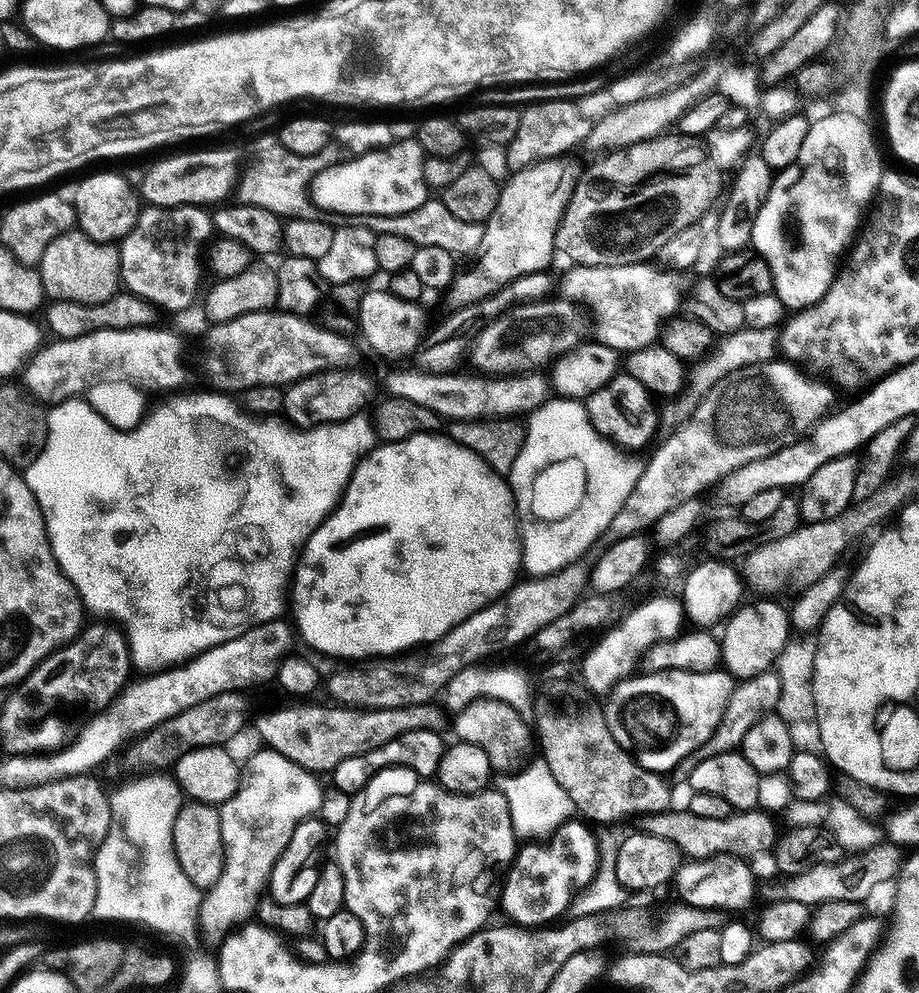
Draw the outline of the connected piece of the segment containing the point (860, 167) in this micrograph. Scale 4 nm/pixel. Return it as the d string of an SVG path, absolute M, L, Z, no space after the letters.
M837 110L830 112L829 116L824 116L821 120L813 119L809 123L806 142L802 142L798 158L790 166L775 173L768 197L762 210L758 210L752 231L751 247L757 248L760 251L757 252L759 259L765 260L770 266L770 274L774 278L774 295L788 310L809 308L824 297L838 271L836 259L845 255L854 233L865 219L864 207L871 200L873 203L880 186L880 152L868 129L869 121Z

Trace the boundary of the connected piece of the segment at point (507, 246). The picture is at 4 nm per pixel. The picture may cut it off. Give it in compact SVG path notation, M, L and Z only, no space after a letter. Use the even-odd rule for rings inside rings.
M553 158L539 160L507 178L508 181L503 181L494 214L490 214L483 225L481 244L474 256L476 272L472 268L465 272L463 269L443 293L445 302L452 304L450 306L463 306L469 301L481 300L490 295L490 290L499 290L519 276L545 271L554 257L556 231L572 197L578 179L577 169L572 169L568 158ZM476 276L485 285L476 284Z

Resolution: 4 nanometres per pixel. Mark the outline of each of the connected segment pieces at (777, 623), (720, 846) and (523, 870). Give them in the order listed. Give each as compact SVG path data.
M772 598L756 599L760 600L754 601L753 604L745 603L728 617L723 625L723 628L725 627L724 636L719 637L720 659L723 667L737 681L748 680L751 676L769 671L777 663L779 654L790 637L789 613L786 608L783 608L780 604L775 604L777 601Z
M687 810L650 812L639 817L638 828L651 836L666 838L666 842L674 842L681 854L693 861L707 860L721 854L728 858L751 858L759 852L771 853L778 839L775 822L760 811L742 812L726 818L698 818L698 814Z
M578 822L558 828L558 838L552 838L552 848L548 852L544 849L525 852L522 847L517 851L502 884L504 910L516 918L517 925L533 927L551 921L548 919L563 912L569 889L574 884L585 887L596 875L600 853L597 837L593 831L580 836L576 830Z

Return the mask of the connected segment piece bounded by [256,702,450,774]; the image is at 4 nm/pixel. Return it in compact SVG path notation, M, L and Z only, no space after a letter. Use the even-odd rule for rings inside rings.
M296 702L293 708L280 708L277 712L268 712L256 720L256 732L265 740L267 747L273 752L290 758L298 766L302 766L313 774L330 774L346 758L354 758L354 754L366 754L370 750L378 750L378 746L386 746L386 742L394 742L402 734L410 734L414 730L430 730L443 733L444 727L449 727L450 720L445 709L439 703L429 702L418 706L402 706L401 708L346 708L331 706L323 708L320 704L312 702Z

